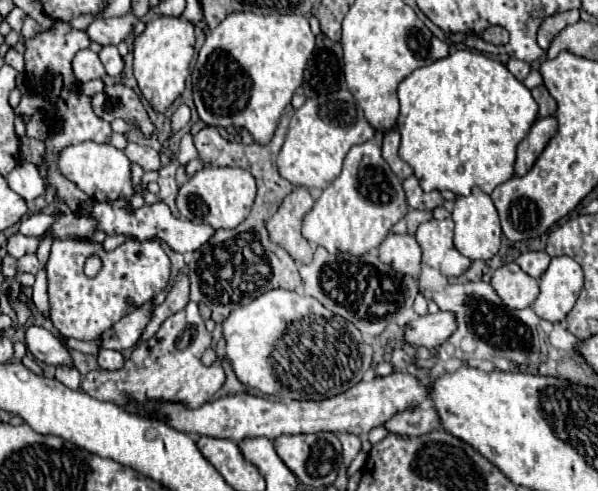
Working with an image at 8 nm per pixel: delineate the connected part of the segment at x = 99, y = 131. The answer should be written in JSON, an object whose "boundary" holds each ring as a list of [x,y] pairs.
{"boundary":[[[54,21],[50,29],[40,31],[36,37],[26,39],[24,41],[24,75],[28,81],[30,91],[40,93],[48,99],[48,103],[52,105],[54,111],[54,123],[58,123],[58,133],[50,135],[44,145],[46,145],[46,155],[44,161],[38,165],[38,171],[48,187],[48,169],[56,165],[58,161],[58,153],[74,143],[82,143],[82,141],[94,141],[94,143],[110,143],[110,135],[112,135],[112,127],[108,121],[100,119],[94,109],[92,109],[92,97],[82,95],[78,91],[78,79],[72,73],[72,59],[80,49],[86,49],[90,45],[90,39],[86,35],[86,31],[74,29],[70,27],[66,21]]]}

